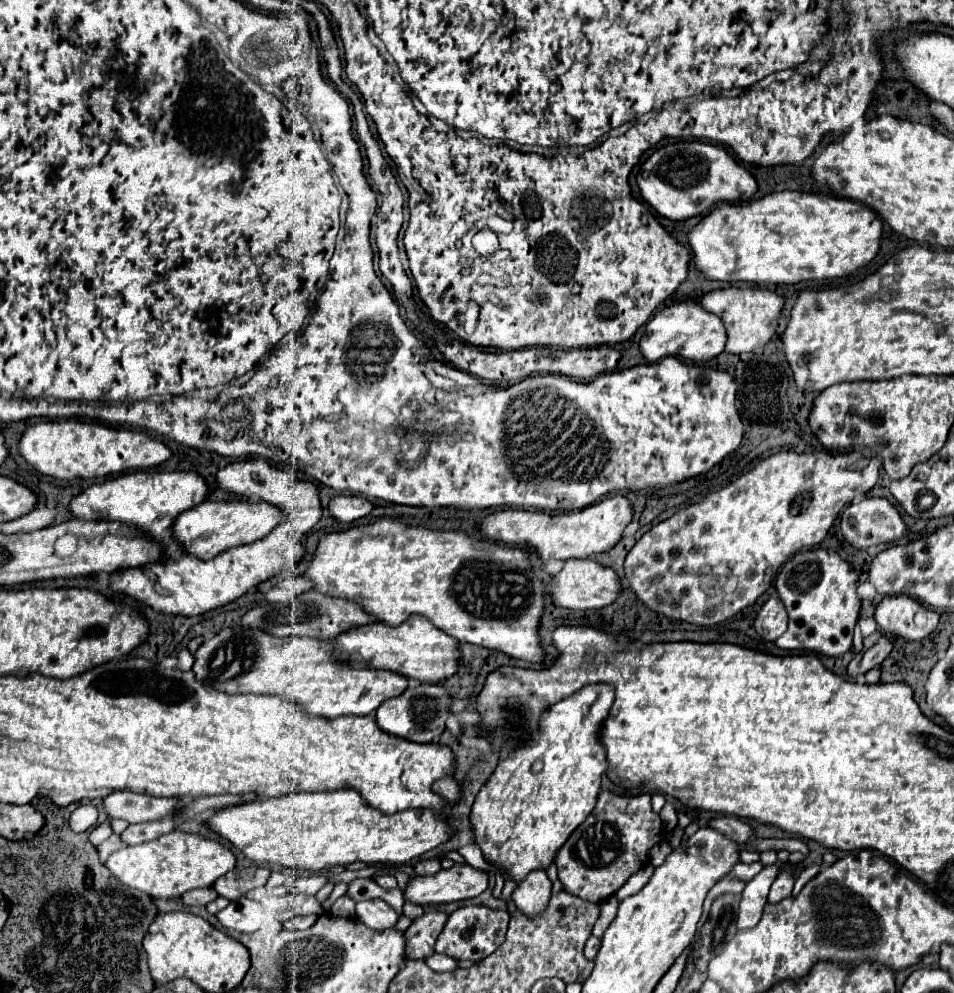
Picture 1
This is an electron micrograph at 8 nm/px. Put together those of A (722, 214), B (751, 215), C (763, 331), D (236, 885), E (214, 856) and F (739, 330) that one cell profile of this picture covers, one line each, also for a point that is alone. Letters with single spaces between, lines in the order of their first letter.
A B
C F
D
E

